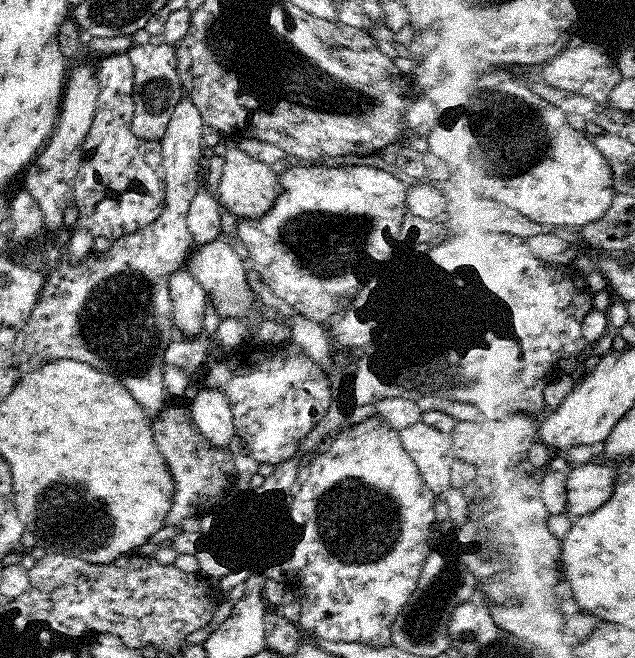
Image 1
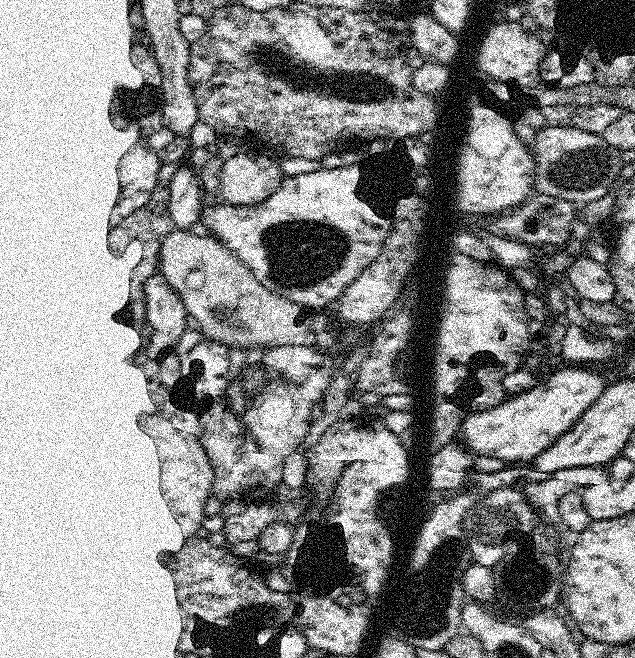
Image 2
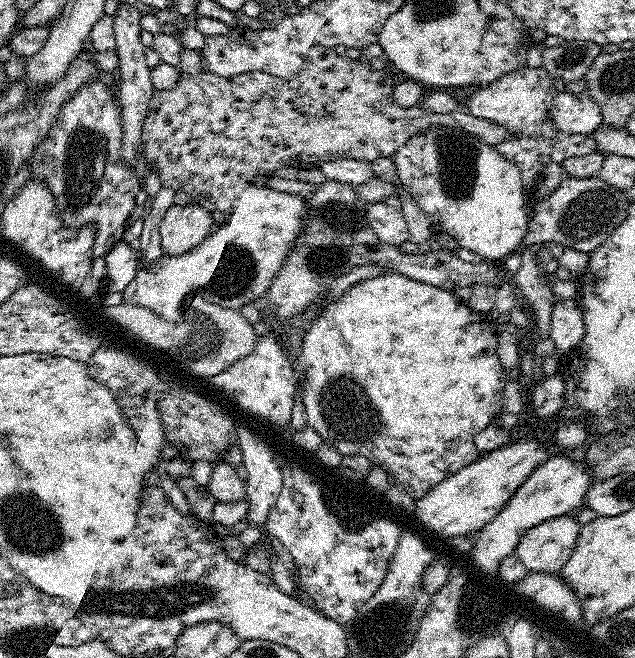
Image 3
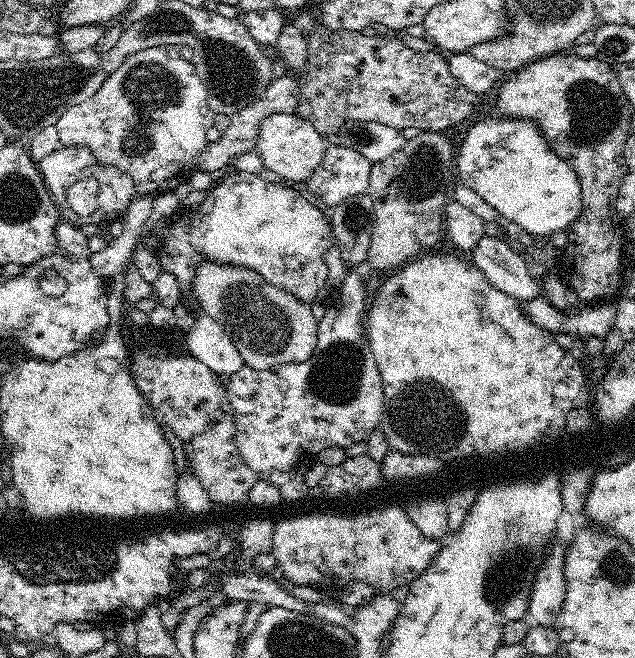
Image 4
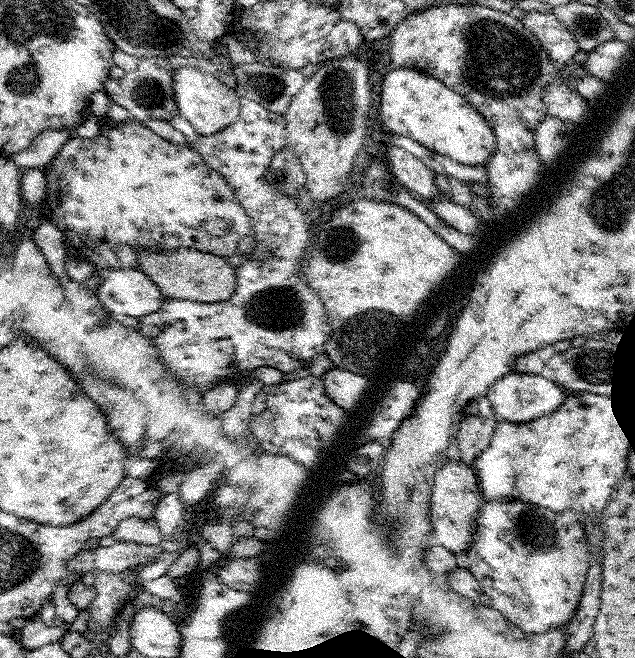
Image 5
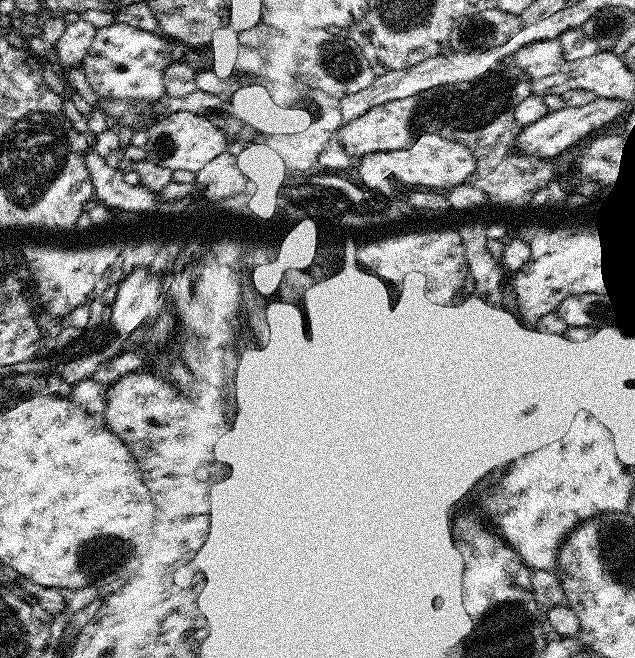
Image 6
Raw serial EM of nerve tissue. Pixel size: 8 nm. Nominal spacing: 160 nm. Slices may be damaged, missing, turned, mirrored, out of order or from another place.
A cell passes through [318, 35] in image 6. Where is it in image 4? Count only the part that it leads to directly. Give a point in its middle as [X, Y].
[477, 76]

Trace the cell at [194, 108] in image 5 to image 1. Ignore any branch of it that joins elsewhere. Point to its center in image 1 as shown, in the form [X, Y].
[246, 193]

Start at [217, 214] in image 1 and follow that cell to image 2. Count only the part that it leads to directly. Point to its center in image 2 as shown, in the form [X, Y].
[186, 206]

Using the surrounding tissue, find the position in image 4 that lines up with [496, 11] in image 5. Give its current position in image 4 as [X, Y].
[589, 70]

